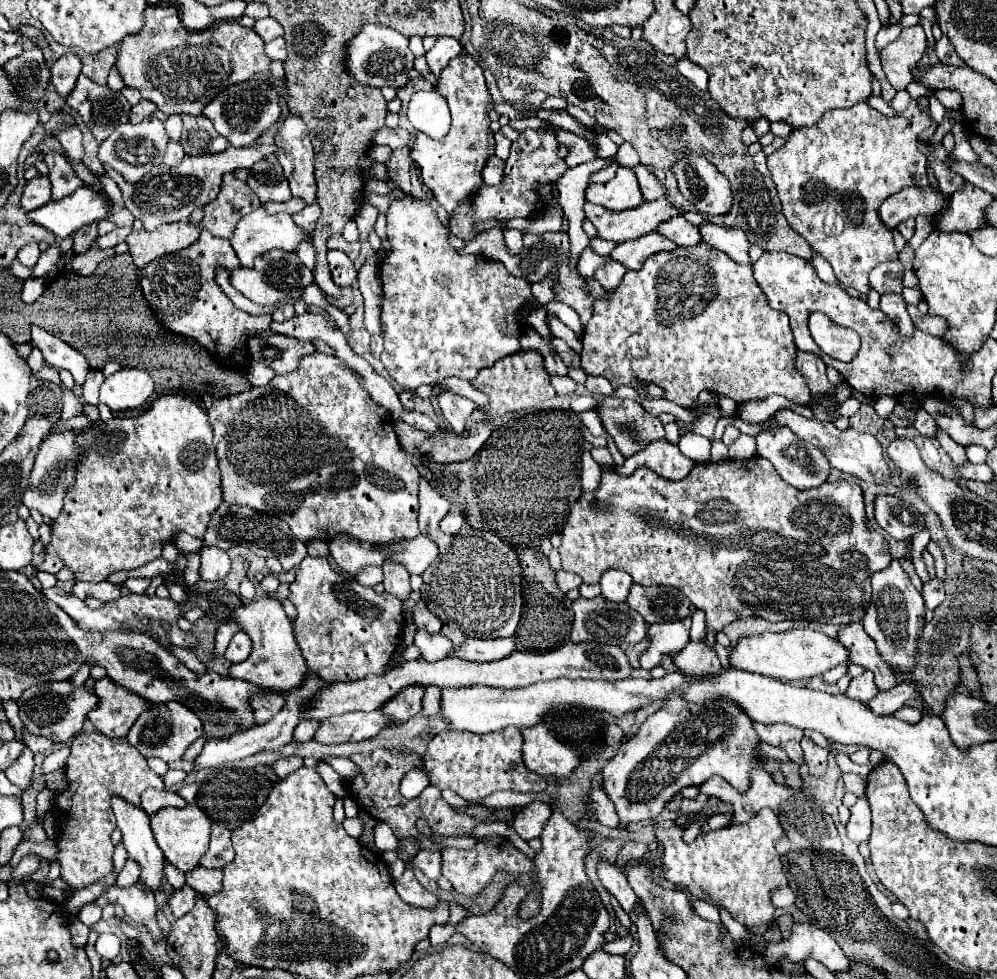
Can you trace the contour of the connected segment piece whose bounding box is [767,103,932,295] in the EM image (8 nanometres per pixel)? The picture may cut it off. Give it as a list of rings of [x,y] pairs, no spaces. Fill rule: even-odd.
[[[859,103],[851,109],[833,109],[823,115],[815,125],[793,129],[787,137],[787,143],[767,157],[767,167],[773,175],[783,215],[791,227],[801,233],[813,251],[823,255],[837,279],[845,287],[857,289],[861,295],[869,293],[869,271],[885,261],[897,261],[899,253],[893,247],[891,231],[881,223],[877,209],[899,189],[917,185],[925,175],[927,159],[917,149],[919,134],[931,125],[931,118],[922,112],[917,120],[905,117],[885,117],[883,113],[871,109],[867,103]]]

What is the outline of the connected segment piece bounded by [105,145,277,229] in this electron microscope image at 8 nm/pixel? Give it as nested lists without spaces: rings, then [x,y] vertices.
[[[229,145],[225,151],[215,153],[215,155],[183,157],[183,161],[169,171],[163,171],[163,169],[159,169],[159,165],[155,165],[155,169],[151,169],[151,173],[143,175],[137,183],[123,181],[121,175],[113,173],[107,167],[105,167],[105,171],[119,185],[125,207],[133,213],[133,217],[143,221],[145,229],[155,229],[161,223],[187,221],[193,207],[203,207],[217,197],[223,173],[231,173],[239,167],[251,169],[257,161],[263,161],[265,157],[269,157],[273,153],[277,153],[277,145],[253,145],[253,147],[241,147],[241,149]]]

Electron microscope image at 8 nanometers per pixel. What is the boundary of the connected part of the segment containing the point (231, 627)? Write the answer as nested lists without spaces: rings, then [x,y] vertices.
[[[228,621],[221,624],[215,635],[215,645],[210,652],[211,659],[217,659],[224,655],[231,638],[238,631],[242,631],[241,627],[234,621]]]

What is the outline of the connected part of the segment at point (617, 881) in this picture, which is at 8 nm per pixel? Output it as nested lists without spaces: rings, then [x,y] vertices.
[[[603,859],[601,863],[597,863],[597,875],[599,875],[603,887],[607,887],[607,891],[611,891],[615,895],[615,899],[619,901],[623,911],[631,913],[637,903],[637,897],[635,897],[626,876],[621,873],[621,869]]]

